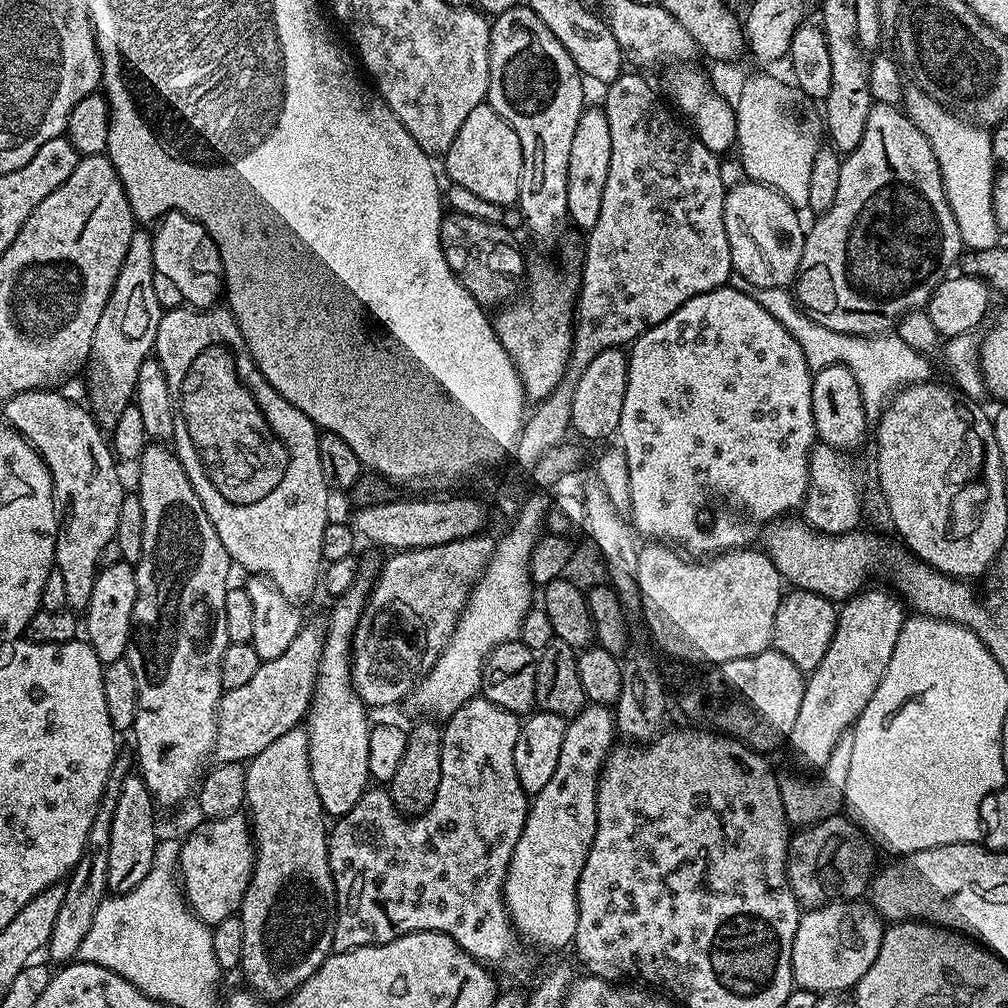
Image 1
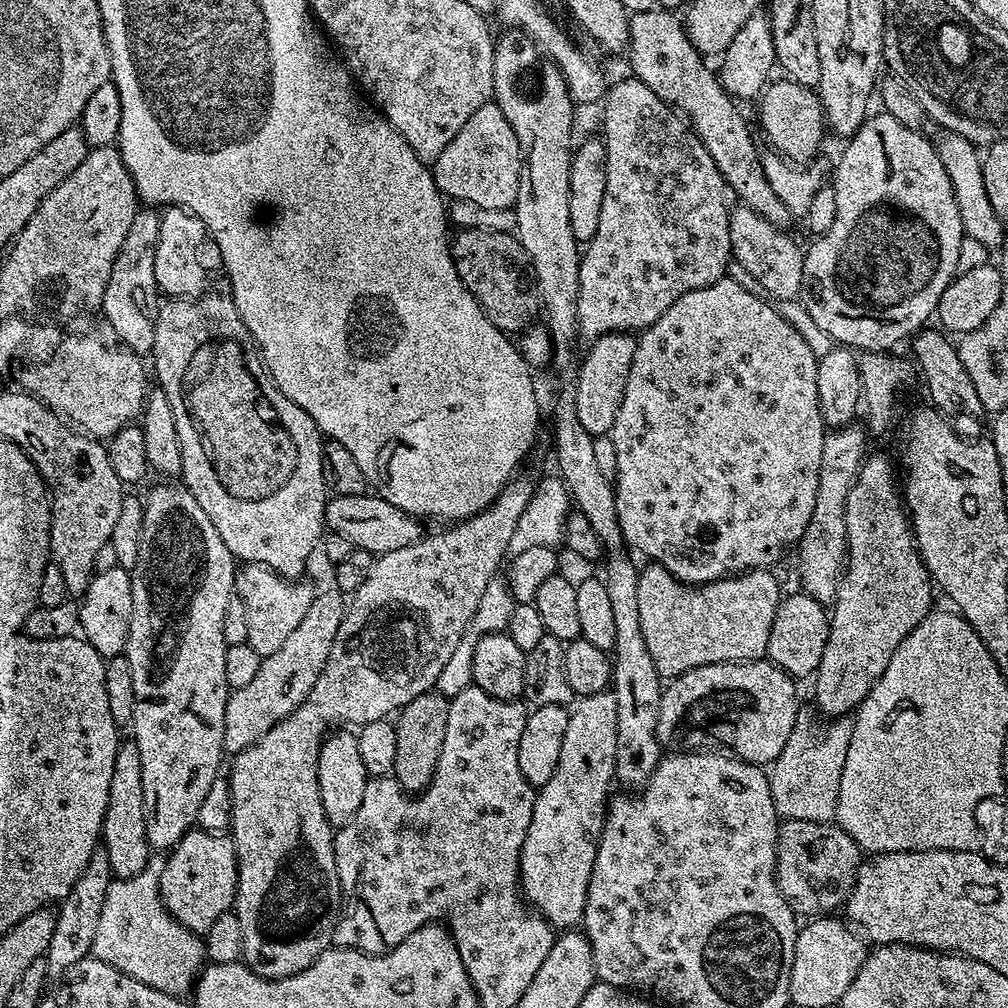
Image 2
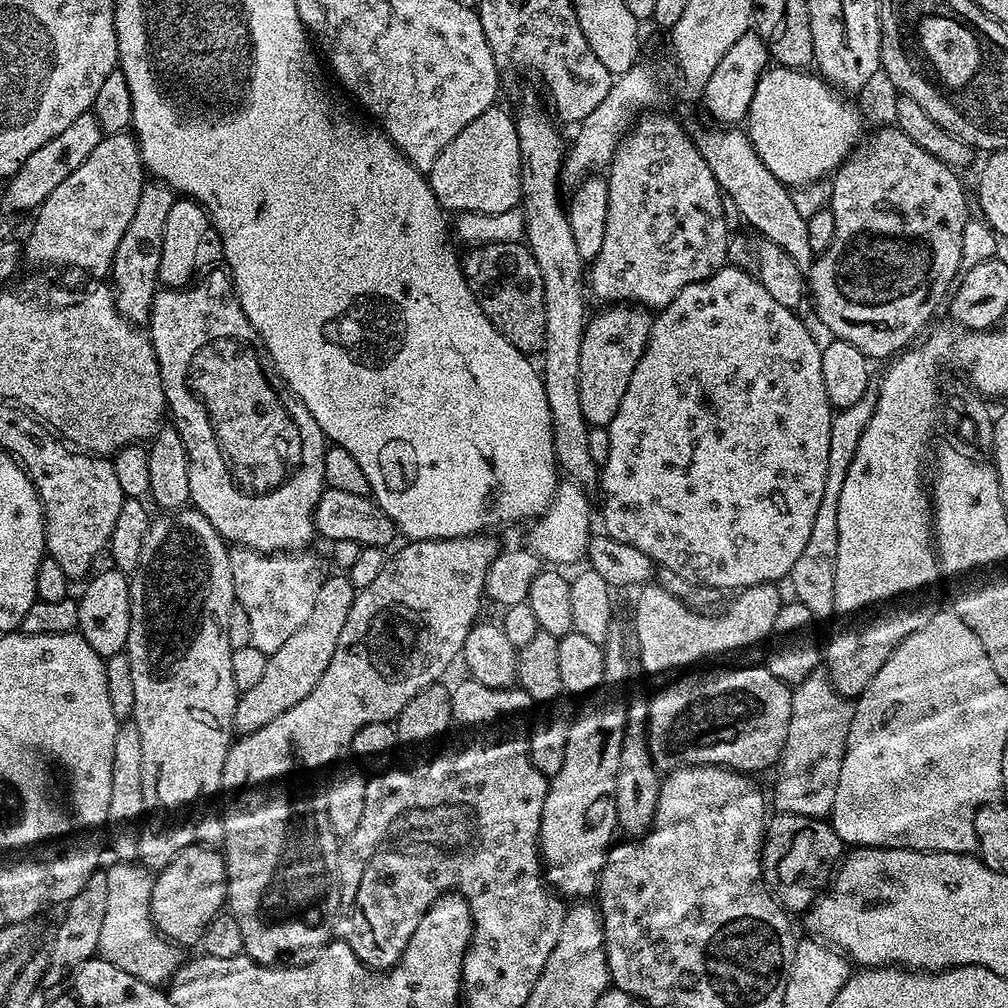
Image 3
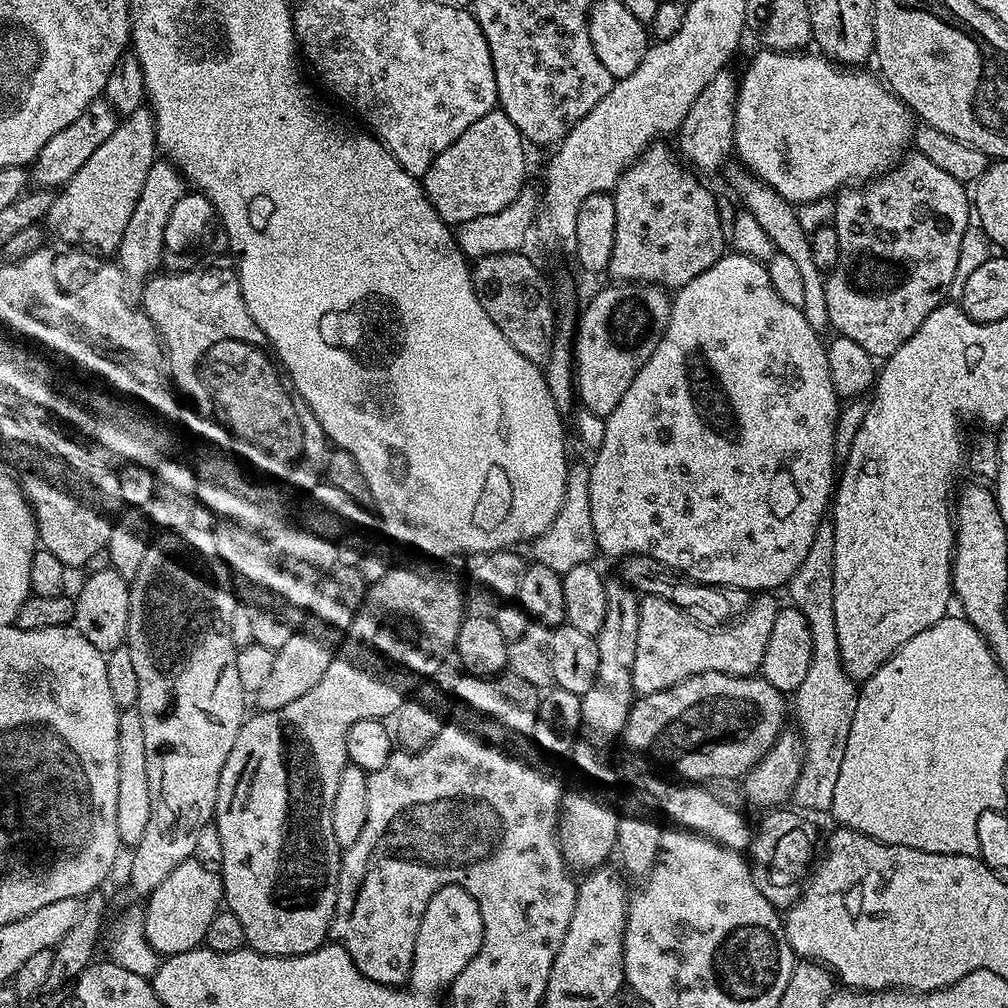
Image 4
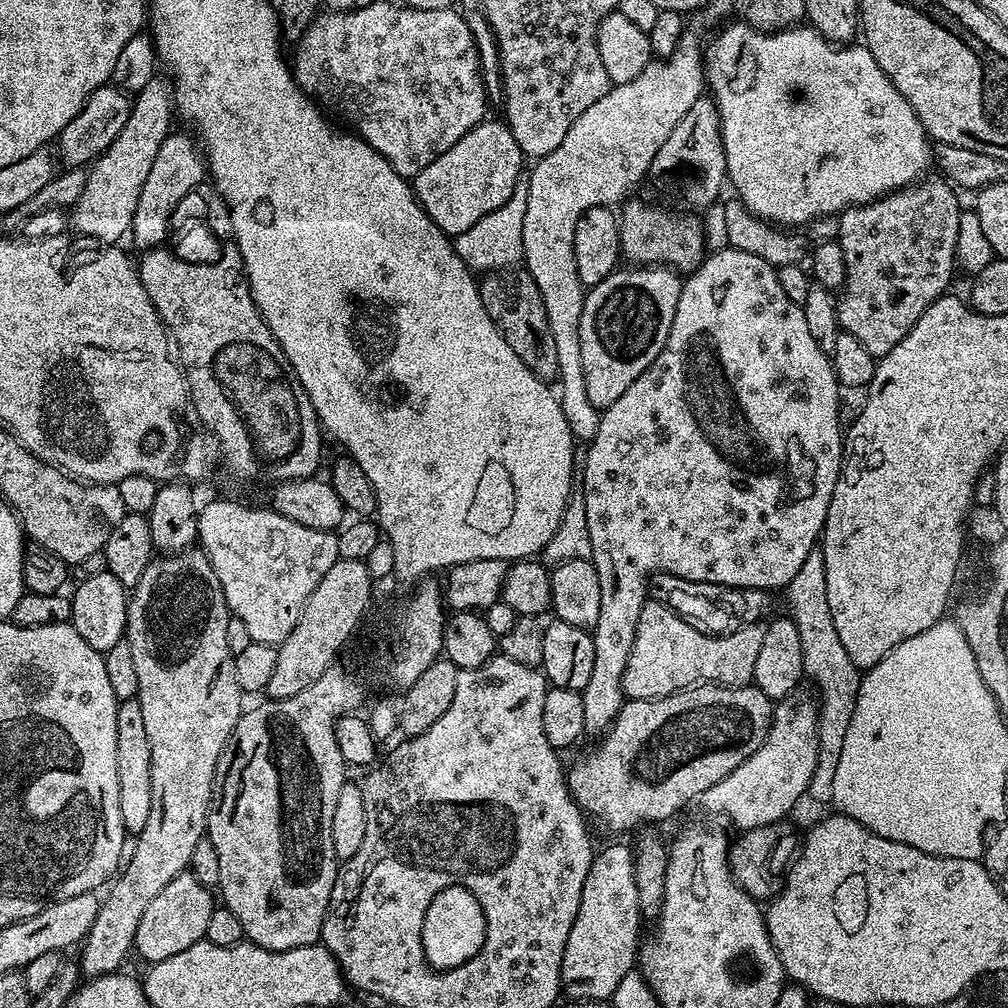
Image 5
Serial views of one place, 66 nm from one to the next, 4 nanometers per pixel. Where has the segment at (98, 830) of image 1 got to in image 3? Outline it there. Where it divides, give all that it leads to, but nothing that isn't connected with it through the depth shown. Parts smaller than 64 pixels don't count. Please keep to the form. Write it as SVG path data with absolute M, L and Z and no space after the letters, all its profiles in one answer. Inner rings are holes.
M97 870L95 874L88 879L86 886L82 890L78 890L78 894L74 894L74 898L68 901L63 909L64 921L56 928L56 933L52 936L52 948L47 949L48 965L46 966L46 974L44 975L43 987L45 989L52 988L55 984L63 985L65 981L71 977L72 971L78 966L82 966L82 962L93 959L99 953L98 938L102 935L102 921L106 915L106 905L110 899L110 886L106 886L106 871Z

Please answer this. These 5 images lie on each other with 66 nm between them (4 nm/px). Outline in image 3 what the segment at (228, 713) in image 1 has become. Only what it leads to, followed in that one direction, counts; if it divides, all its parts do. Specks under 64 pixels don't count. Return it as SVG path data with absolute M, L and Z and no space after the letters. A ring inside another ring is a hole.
M329 575L322 582L318 598L314 598L314 610L310 610L306 623L268 657L261 680L252 689L239 693L234 710L237 733L247 734L266 726L266 722L274 722L274 718L286 714L290 706L298 706L298 702L318 686L318 678L326 674L326 666L330 666L330 658L334 658L334 646L338 646L338 634L342 634L342 626L346 626L348 608L357 594L347 575L336 575L340 576Z

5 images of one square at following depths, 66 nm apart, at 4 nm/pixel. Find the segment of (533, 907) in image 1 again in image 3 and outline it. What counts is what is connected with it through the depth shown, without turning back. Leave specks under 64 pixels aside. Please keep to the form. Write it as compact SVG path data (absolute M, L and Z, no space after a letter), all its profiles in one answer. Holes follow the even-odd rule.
M592 700L572 718L570 738L566 738L566 758L562 770L550 778L540 823L540 859L547 880L561 897L588 898L597 891L600 872L608 861L608 849L614 843L616 822L616 783L622 754L624 731L628 725L628 706L620 700Z

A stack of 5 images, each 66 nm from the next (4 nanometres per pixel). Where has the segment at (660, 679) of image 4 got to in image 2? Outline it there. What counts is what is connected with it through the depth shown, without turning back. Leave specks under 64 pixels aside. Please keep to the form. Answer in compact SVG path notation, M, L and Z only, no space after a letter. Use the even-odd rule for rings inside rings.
M648 564L645 568L643 565L638 578L638 615L642 621L642 638L646 638L650 658L654 658L654 666L661 677L675 678L707 664L765 659L770 626L774 626L774 614L778 614L782 599L780 584L774 573L767 568L753 568L725 576L723 580L709 580L699 586L689 586L685 581L677 580L669 569L667 572L660 564Z

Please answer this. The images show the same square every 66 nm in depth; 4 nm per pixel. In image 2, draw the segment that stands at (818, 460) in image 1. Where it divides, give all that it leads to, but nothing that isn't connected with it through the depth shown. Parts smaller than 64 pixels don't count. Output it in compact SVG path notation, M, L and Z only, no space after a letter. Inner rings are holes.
M853 422L851 424L845 424L843 428L831 429L825 435L824 441L822 442L822 466L818 466L818 498L814 498L814 512L810 514L810 522L806 526L806 530L802 534L798 545L798 553L800 552L800 557L797 558L796 564L800 567L800 584L799 587L805 592L810 598L814 598L820 604L828 606L835 601L836 589L840 587L840 578L846 567L846 557L848 554L848 539L846 538L846 498L850 494L850 490L854 486L854 482L858 478L860 473L860 467L864 465L866 459L866 453L869 451L868 440L870 441L869 433L866 431L865 425L860 422Z

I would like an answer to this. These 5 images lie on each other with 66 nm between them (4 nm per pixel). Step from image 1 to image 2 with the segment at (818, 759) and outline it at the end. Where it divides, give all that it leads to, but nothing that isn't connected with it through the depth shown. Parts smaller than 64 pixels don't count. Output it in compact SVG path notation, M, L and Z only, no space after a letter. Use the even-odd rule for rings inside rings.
M869 455L846 498L846 567L830 612L826 650L822 650L822 662L814 673L815 707L828 718L859 708L890 666L894 650L934 608L934 584L916 551L894 464L893 468L886 457Z

